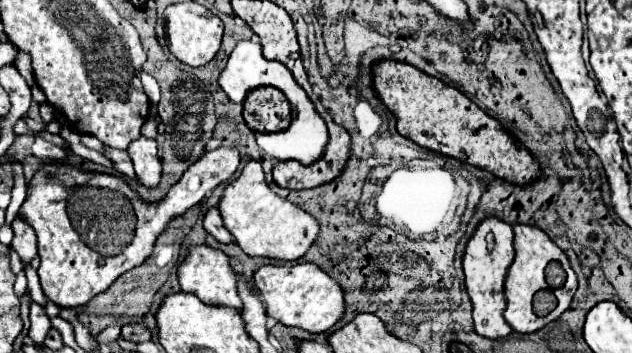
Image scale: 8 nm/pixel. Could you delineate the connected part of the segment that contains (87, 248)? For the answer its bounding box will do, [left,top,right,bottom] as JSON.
[20,147,240,309]

